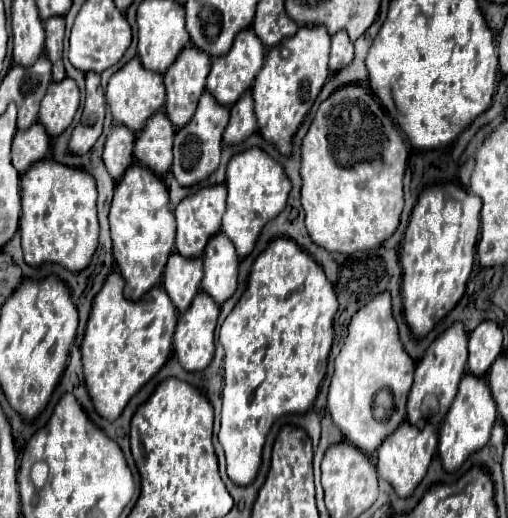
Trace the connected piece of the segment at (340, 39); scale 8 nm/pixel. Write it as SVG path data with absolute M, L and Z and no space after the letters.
M337 31L331 37L331 57L329 57L329 69L341 71L343 67L347 67L353 59L353 43L349 39L349 35L345 31Z

